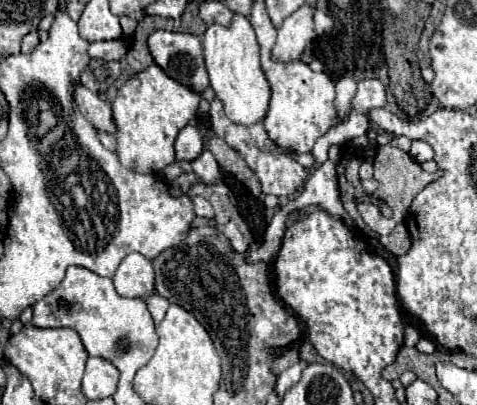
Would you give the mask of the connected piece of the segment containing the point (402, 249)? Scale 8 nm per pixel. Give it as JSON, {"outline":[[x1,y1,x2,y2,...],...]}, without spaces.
{"outline":[[397,224,395,230,393,230,389,236,383,236,383,238,381,238,381,244,383,244,391,254,395,254,395,256,405,254,405,252,409,250,409,244,411,244,409,234,407,234,407,228,405,228,403,224]]}

